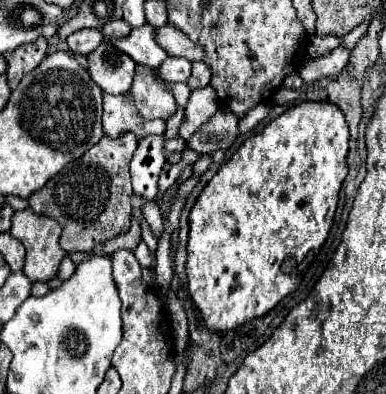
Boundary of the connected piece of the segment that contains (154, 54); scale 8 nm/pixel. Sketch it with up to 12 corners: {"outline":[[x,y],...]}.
{"outline":[[155,27],[133,29],[113,39],[135,63],[157,69],[167,57]]}

